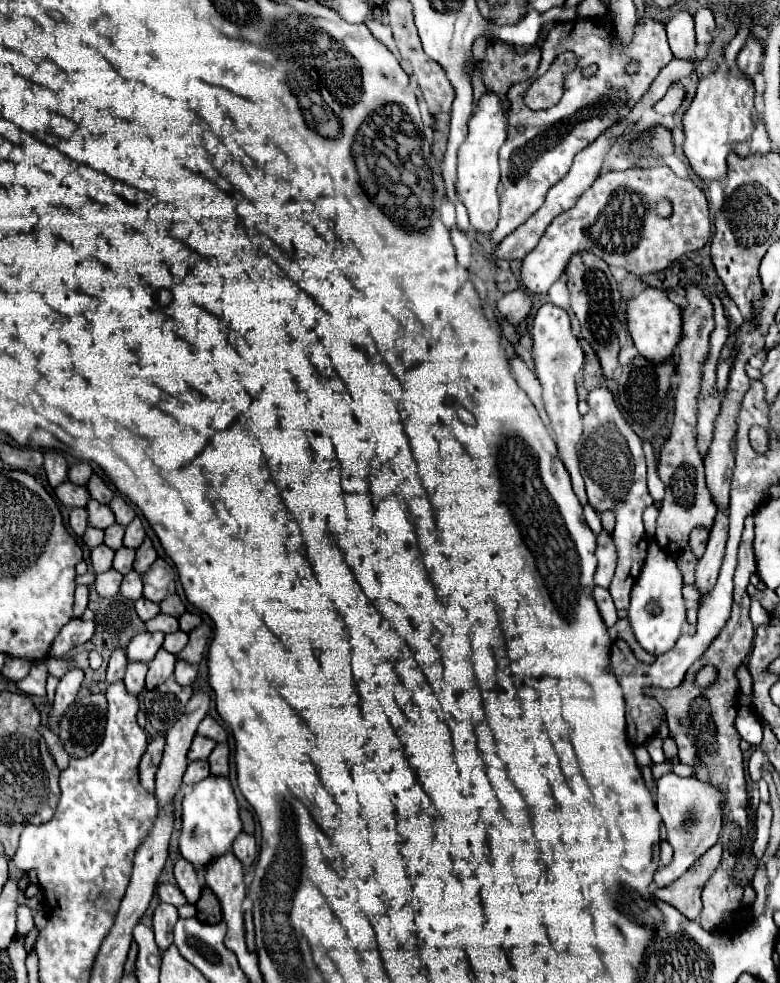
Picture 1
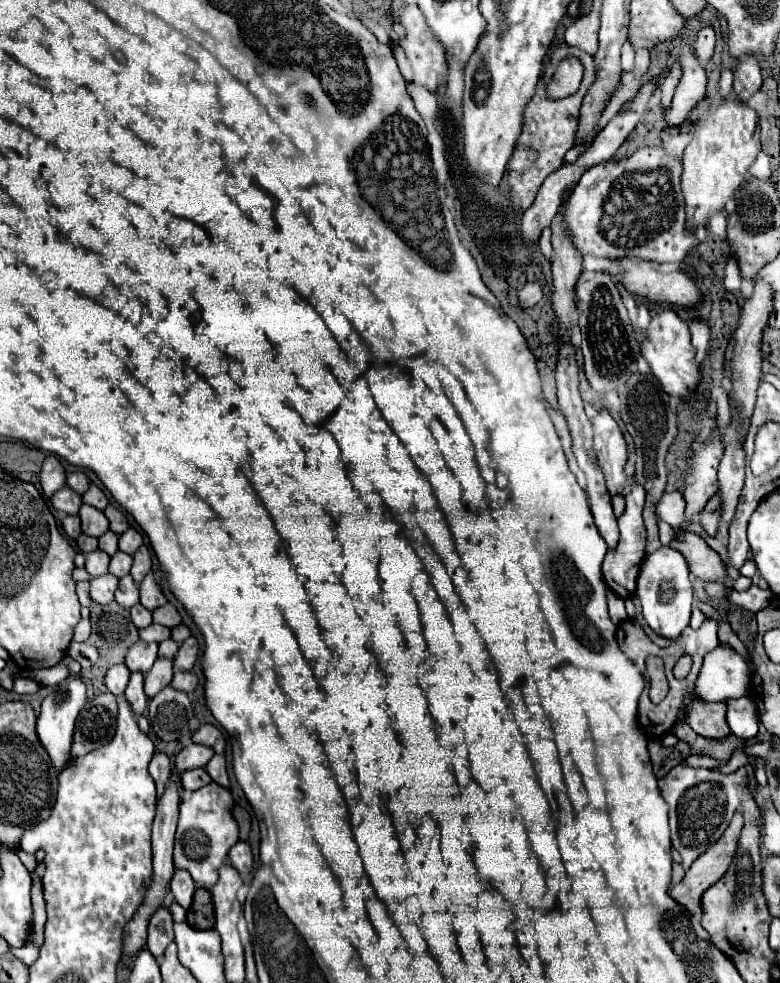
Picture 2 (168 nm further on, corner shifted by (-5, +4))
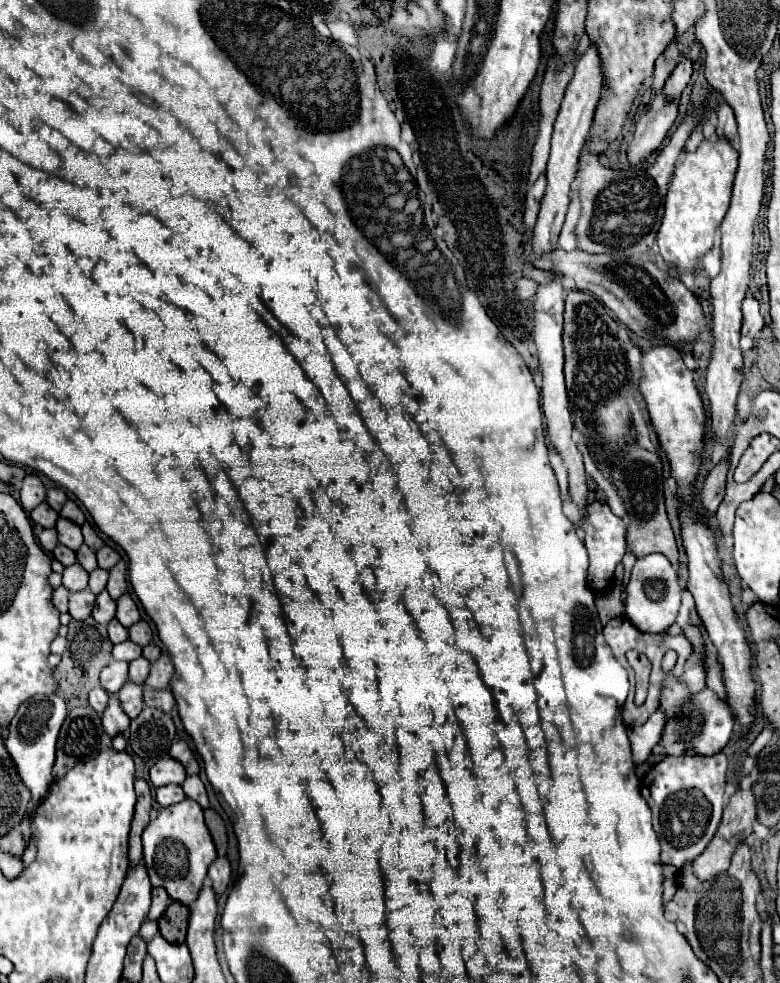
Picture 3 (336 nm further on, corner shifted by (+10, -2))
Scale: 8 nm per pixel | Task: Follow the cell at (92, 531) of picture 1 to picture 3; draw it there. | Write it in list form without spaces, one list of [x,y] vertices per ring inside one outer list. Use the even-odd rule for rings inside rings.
[[[56,545],[56,549],[54,549],[52,553],[54,553],[54,557],[56,557],[64,567],[76,563],[76,555],[74,555],[74,551],[68,549],[68,547],[64,547],[64,545]]]

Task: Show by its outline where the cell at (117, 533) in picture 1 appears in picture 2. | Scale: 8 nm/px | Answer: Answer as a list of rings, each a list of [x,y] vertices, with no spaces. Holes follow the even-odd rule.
[[[107,531],[105,535],[99,537],[99,549],[105,551],[107,555],[115,555],[117,553],[117,535],[113,531]]]

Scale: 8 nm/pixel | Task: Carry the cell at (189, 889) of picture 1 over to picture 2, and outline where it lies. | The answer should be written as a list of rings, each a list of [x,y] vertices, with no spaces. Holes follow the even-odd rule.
[[[175,871],[173,879],[171,879],[171,893],[183,909],[187,909],[191,905],[191,895],[195,893],[195,883],[187,875],[187,871]]]

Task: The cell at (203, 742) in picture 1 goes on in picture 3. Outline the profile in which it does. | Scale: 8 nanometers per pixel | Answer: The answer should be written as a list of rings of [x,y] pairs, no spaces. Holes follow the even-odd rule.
[[[172,757],[158,759],[150,769],[150,781],[154,787],[162,787],[168,783],[182,783],[186,779],[186,769]]]

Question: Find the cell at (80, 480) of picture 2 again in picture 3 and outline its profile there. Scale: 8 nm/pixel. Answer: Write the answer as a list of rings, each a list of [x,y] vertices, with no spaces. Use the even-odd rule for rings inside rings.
[[[54,487],[54,489],[48,489],[48,495],[46,495],[46,501],[48,501],[48,505],[52,505],[52,509],[56,509],[56,511],[60,511],[62,509],[62,505],[66,503],[66,493],[60,489],[60,487]]]

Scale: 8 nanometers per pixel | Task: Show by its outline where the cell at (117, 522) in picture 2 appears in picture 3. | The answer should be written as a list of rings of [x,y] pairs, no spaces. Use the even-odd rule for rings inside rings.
[[[88,521],[82,525],[82,535],[84,535],[84,543],[90,545],[94,551],[98,551],[104,545],[104,541],[100,539],[100,535],[96,533],[96,529]]]

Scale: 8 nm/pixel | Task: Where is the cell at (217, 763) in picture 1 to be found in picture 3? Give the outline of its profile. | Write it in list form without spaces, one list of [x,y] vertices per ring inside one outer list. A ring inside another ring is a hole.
[[[192,775],[192,777],[186,777],[186,781],[182,783],[182,789],[186,793],[188,799],[194,799],[198,801],[204,809],[208,809],[208,791],[202,783],[202,779],[198,775]]]

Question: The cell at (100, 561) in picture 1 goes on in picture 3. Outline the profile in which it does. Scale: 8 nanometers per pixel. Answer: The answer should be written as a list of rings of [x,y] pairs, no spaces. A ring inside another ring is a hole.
[[[74,563],[74,565],[66,567],[62,577],[64,577],[62,585],[70,591],[82,591],[82,589],[88,587],[88,571],[80,563]]]

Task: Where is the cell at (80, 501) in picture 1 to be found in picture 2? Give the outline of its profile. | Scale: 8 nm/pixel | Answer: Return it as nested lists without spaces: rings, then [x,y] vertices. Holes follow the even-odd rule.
[[[63,487],[59,489],[53,497],[51,497],[51,505],[57,509],[57,511],[63,511],[67,515],[77,515],[79,507],[81,507],[81,495],[75,495],[69,487]]]

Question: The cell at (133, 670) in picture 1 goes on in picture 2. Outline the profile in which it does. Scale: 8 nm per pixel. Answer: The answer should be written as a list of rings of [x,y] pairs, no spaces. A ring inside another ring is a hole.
[[[131,673],[131,679],[129,679],[129,685],[125,689],[125,699],[129,701],[131,709],[135,715],[141,715],[147,707],[147,695],[143,691],[143,675],[135,675]]]

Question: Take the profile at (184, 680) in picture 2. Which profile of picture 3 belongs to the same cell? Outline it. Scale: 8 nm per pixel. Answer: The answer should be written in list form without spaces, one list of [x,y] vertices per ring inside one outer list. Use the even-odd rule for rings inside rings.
[[[144,689],[144,703],[156,709],[162,709],[164,713],[170,713],[176,701],[170,689]]]

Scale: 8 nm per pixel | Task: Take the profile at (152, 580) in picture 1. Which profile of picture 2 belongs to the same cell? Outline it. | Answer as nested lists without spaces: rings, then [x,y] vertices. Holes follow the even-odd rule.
[[[149,573],[149,575],[141,581],[141,585],[139,585],[139,593],[141,593],[141,601],[139,601],[139,603],[141,603],[143,607],[147,607],[149,611],[153,611],[153,609],[157,609],[157,607],[161,607],[161,605],[167,603],[165,595],[161,593],[159,585],[155,583],[153,573]]]

